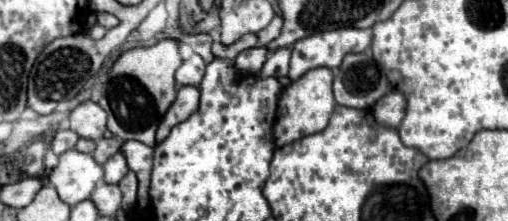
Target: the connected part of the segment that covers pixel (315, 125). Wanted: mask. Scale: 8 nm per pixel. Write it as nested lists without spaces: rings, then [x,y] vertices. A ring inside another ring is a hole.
[[[315,68],[307,74],[303,74],[299,80],[291,82],[281,98],[279,98],[279,108],[277,108],[277,120],[273,126],[275,132],[275,144],[285,146],[293,140],[299,140],[301,136],[309,136],[315,132],[321,132],[335,108],[335,98],[331,92],[331,82],[333,82],[333,72],[329,68]]]

